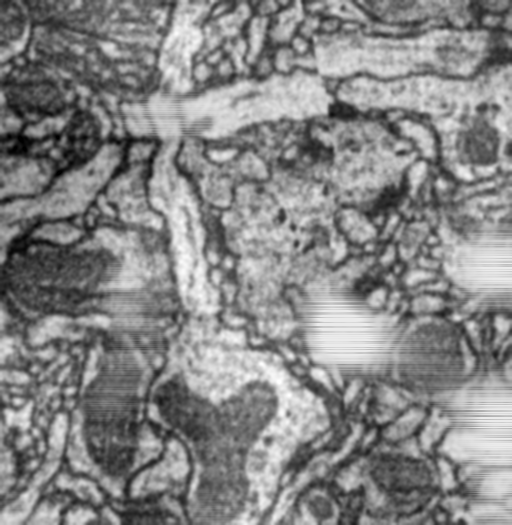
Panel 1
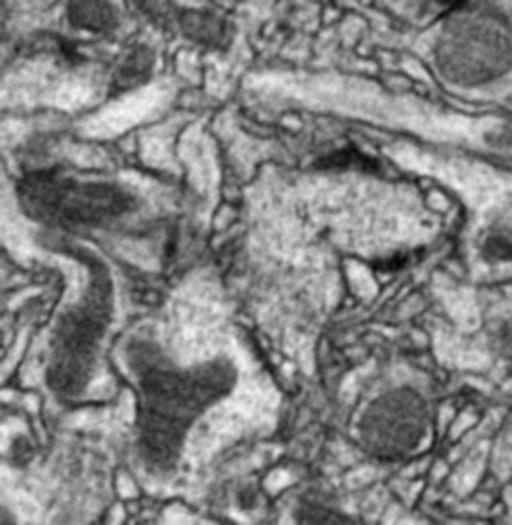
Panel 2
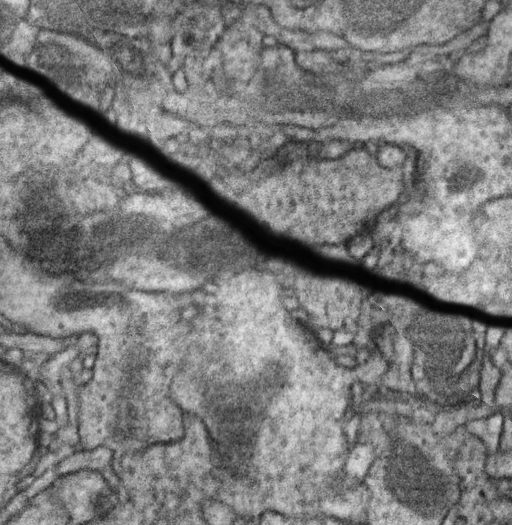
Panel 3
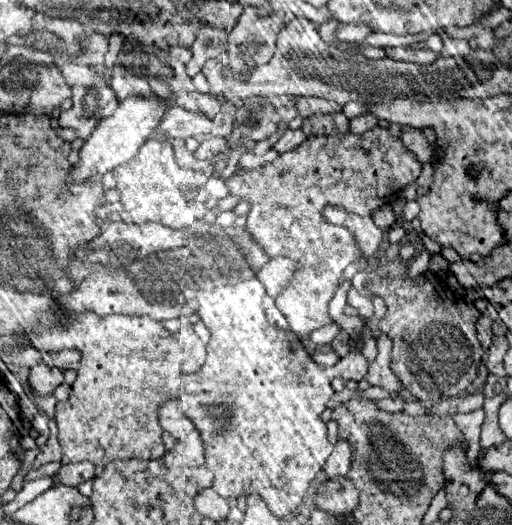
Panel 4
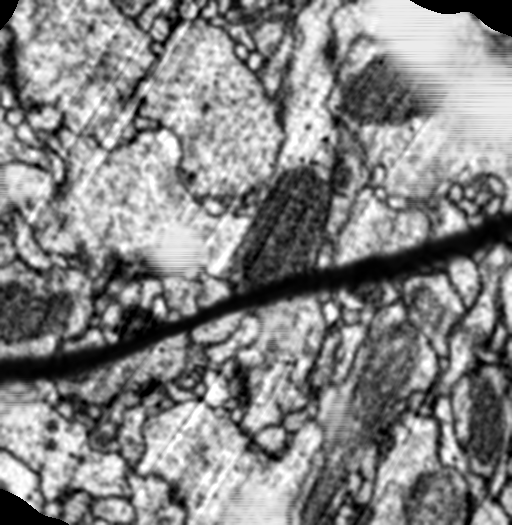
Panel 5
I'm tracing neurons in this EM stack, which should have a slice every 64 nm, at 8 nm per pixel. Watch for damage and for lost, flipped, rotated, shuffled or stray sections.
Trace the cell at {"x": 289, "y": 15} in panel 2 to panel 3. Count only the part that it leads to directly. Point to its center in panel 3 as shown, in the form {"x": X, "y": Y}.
{"x": 195, "y": 29}

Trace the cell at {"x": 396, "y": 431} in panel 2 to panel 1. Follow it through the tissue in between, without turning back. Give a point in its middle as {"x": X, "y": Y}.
{"x": 433, "y": 355}

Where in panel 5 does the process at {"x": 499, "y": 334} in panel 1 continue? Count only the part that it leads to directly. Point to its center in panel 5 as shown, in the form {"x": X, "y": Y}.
{"x": 41, "y": 387}

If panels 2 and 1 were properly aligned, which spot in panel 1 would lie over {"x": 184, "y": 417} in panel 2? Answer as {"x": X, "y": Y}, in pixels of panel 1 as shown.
{"x": 238, "y": 451}

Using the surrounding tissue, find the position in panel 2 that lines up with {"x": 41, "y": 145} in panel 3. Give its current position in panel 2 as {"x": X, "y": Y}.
{"x": 60, "y": 92}

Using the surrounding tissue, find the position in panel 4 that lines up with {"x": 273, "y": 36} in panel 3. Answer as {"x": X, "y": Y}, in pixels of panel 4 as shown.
{"x": 296, "y": 11}

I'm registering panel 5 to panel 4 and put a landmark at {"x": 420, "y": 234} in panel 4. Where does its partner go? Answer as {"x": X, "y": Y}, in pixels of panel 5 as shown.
{"x": 192, "y": 397}

